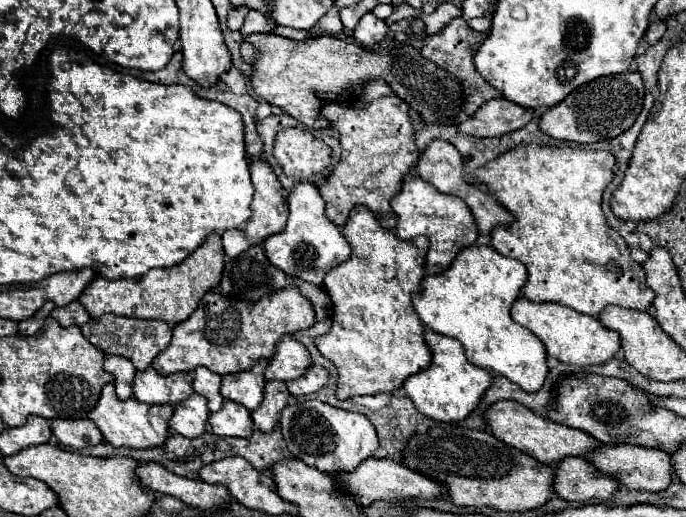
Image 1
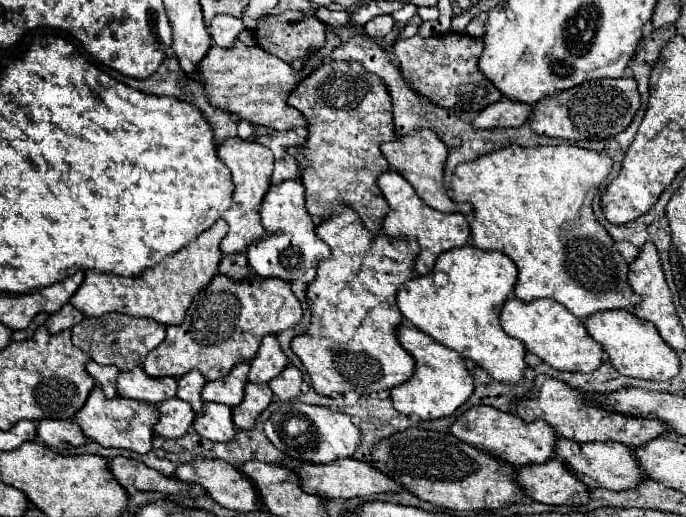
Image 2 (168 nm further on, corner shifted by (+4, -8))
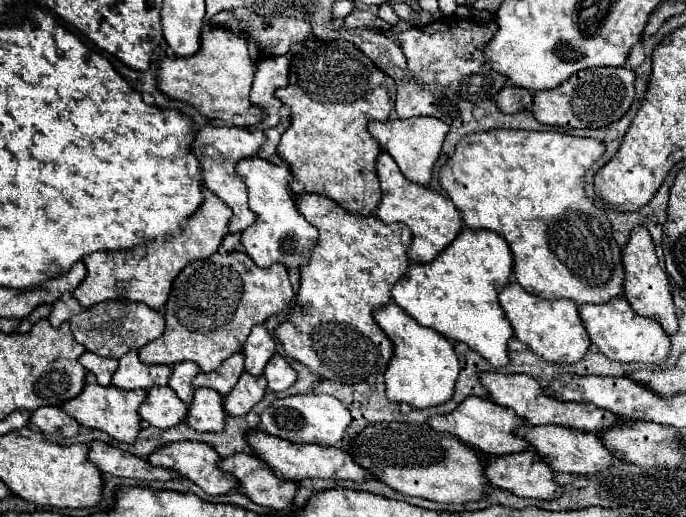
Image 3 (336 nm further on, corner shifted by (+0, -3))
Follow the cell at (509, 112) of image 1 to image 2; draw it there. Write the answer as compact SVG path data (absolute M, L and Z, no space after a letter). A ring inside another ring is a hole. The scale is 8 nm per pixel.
M502 98L494 104L490 104L486 110L482 110L476 118L474 118L474 126L476 128L494 128L494 126L502 126L502 128L516 128L522 126L528 120L528 114L532 112L530 104L512 100L512 98Z

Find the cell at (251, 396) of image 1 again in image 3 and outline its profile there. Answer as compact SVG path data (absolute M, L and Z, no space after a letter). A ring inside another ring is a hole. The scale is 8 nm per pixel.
M234 353L232 357L228 357L220 369L210 371L210 373L198 373L196 379L192 381L194 387L208 387L208 389L216 389L220 395L228 395L236 381L240 379L244 371L244 357L242 353Z

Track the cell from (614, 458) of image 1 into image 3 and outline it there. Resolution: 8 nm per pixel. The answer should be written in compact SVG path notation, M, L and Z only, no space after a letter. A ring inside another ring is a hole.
M526 425L518 429L518 435L526 437L526 441L542 455L542 459L554 471L574 473L574 475L594 475L594 473L600 473L602 469L608 469L614 463L612 453L606 451L602 437L598 437L596 433L582 433L570 427L558 427L558 425L540 425L540 427Z

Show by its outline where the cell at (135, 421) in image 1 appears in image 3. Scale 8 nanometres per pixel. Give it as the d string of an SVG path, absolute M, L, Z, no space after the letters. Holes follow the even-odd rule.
M88 373L86 375L86 387L82 391L82 395L78 395L76 399L68 401L62 405L62 409L74 417L82 427L90 427L90 429L98 429L108 433L112 439L122 441L122 443L134 443L138 433L142 431L140 427L140 413L138 407L142 405L142 401L146 401L146 391L144 389L134 389L134 391L122 391L118 387L102 387L98 385L98 381L94 381L94 375Z

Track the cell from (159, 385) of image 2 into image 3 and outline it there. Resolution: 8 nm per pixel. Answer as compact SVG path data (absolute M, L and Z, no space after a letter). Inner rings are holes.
M136 351L120 357L120 365L114 373L112 385L118 389L152 389L164 387L170 381L172 369L168 365L144 365Z

